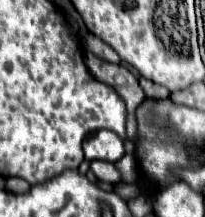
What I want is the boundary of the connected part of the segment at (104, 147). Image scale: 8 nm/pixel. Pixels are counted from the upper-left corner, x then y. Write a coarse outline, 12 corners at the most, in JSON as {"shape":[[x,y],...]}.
{"shape":[[101,129],[85,139],[85,159],[117,163],[125,143]]}

